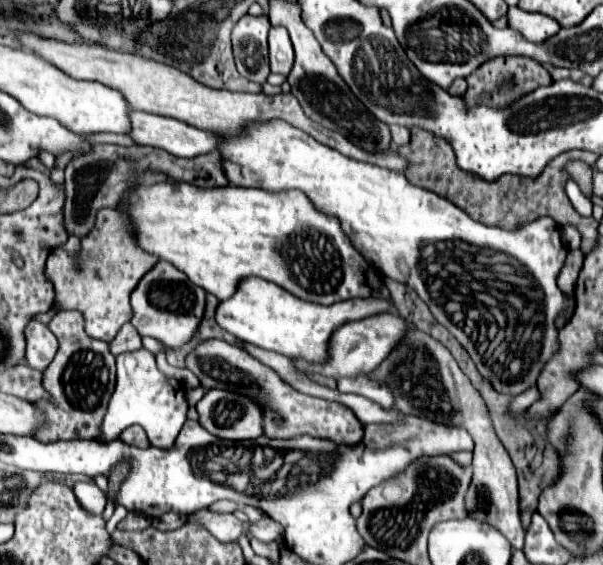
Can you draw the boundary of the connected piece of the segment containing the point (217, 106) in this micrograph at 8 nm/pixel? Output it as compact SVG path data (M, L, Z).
M19 32L17 38L19 38L19 42L23 44L25 50L29 50L29 52L41 56L43 60L51 62L53 66L63 70L67 76L71 76L75 80L95 80L95 82L101 82L101 84L105 84L113 90L119 90L123 94L123 98L127 100L131 110L169 116L169 118L187 122L189 126L209 130L209 132L223 132L223 134L235 134L237 128L243 128L251 120L265 122L265 120L281 118L281 120L301 128L303 132L311 134L317 142L331 146L331 148L339 150L341 154L345 154L349 158L371 162L371 164L385 166L385 168L391 168L391 170L403 170L407 166L407 162L403 158L399 158L399 154L393 152L393 150L373 156L373 154L363 152L355 144L351 144L339 132L333 132L333 130L327 130L327 128L315 124L313 120L309 120L305 116L299 100L295 100L295 96L291 92L267 96L267 94L243 94L243 92L217 90L217 88L211 88L211 86L197 82L195 78L191 78L189 74L185 74L185 72L181 72L173 66L159 64L155 60L147 60L147 58L141 58L141 56L111 52L107 48L87 46L87 44L67 44L67 42L53 40L53 38L41 38L33 32Z

